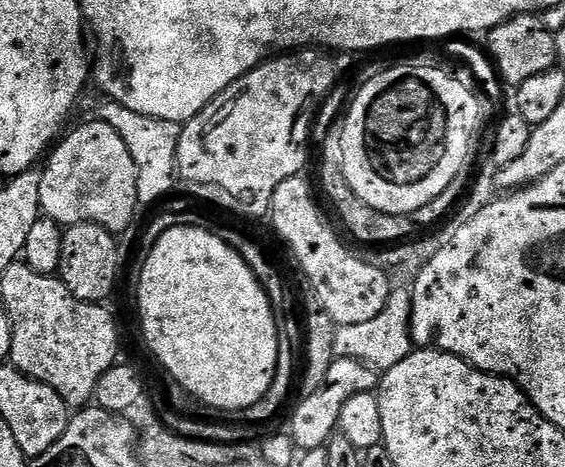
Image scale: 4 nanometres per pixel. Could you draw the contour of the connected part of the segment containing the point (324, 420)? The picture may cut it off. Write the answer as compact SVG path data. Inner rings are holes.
M336 357L332 366L329 367L328 377L325 379L324 385L313 395L303 397L300 400L300 405L295 409L295 414L291 417L289 432L291 438L295 440L296 450L306 451L324 448L339 428L341 409L345 407L345 403L349 403L349 399L353 399L353 395L372 392L380 380L380 374L371 366L366 365L364 361Z

